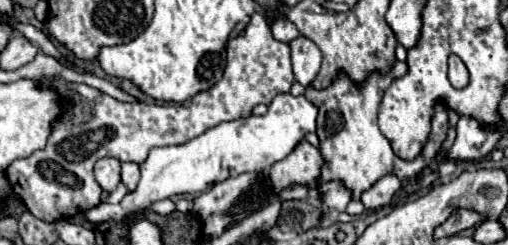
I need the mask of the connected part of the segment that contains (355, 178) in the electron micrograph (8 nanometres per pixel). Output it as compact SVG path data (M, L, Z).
M341 72L331 86L323 90L315 90L313 86L307 86L305 98L311 100L319 108L319 118L317 118L317 136L321 140L321 154L325 158L325 166L321 168L321 178L319 182L327 180L341 180L351 192L353 198L359 200L359 196L371 188L379 178L385 174L395 174L401 182L409 182L411 178L419 176L423 168L431 166L435 160L437 152L441 150L441 144L447 138L449 130L449 118L447 118L447 106L443 102L435 104L435 114L433 114L433 128L429 134L429 140L421 152L411 162L401 160L389 146L389 140L381 134L377 126L377 108L383 98L383 92L387 86L395 80L395 74L387 72L371 72L363 82L353 82L347 78L345 72Z

